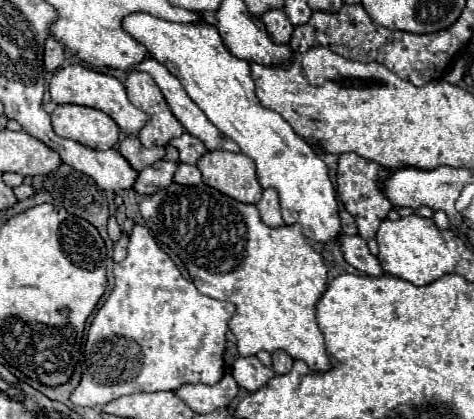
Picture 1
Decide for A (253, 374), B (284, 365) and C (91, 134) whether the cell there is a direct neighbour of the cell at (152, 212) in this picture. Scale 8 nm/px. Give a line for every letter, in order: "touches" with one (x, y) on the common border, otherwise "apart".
A: touches (247, 355)
B: touches (284, 351)
C: apart

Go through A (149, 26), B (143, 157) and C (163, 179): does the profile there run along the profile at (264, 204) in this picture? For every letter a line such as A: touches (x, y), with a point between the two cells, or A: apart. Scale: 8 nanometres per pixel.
A: touches (278, 199)
B: apart
C: apart

